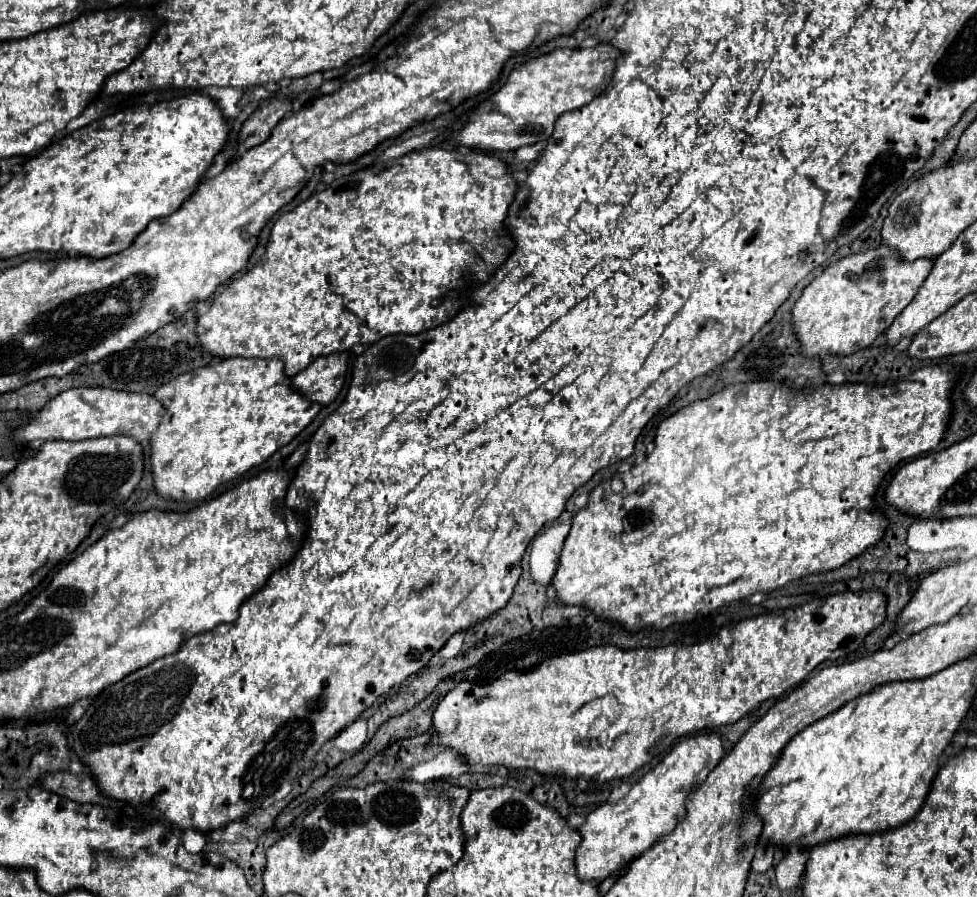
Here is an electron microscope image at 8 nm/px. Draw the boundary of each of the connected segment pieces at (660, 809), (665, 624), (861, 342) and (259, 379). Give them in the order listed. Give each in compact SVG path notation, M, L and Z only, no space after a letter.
M696 735L696 737L684 737L680 739L672 751L652 769L648 771L638 783L632 785L632 789L626 793L624 799L618 803L604 803L596 807L586 821L578 827L578 833L582 835L582 841L576 851L576 871L580 881L604 881L612 873L622 871L632 859L640 857L644 851L648 851L660 837L672 833L676 825L686 815L686 803L692 791L696 791L708 777L708 773L720 763L724 755L724 745L718 735Z
M930 365L924 367L924 383L920 381L894 381L890 385L822 385L812 391L794 391L786 385L774 383L750 383L750 385L732 385L712 395L710 399L696 401L670 419L666 419L656 433L654 451L644 459L644 463L632 467L624 477L624 491L614 493L610 481L600 483L588 499L588 505L580 509L572 521L570 533L564 541L558 569L552 577L552 589L556 591L556 599L564 605L580 605L586 611L600 615L604 619L612 619L626 627L628 631L638 631L642 627L658 627L668 629L676 623L692 623L696 615L710 613L722 605L728 605L738 599L752 597L754 593L770 593L778 587L784 587L790 581L802 579L806 575L832 571L842 567L852 557L860 555L866 547L878 543L884 535L888 521L874 509L872 497L882 481L882 477L894 469L898 463L918 457L922 453L932 451L950 421L950 389L954 385L954 369L948 365Z
M884 245L832 263L802 291L792 307L790 321L800 343L798 353L802 357L818 357L824 353L844 357L866 349L916 297L932 265L934 261L928 259L916 259L912 263L898 261L894 251Z
M230 357L220 363L206 365L174 377L162 385L154 397L166 407L170 421L162 421L158 431L150 435L150 463L156 495L172 501L202 501L216 487L238 479L252 467L264 463L280 447L290 443L320 411L320 405L310 405L300 393L292 393L288 377L284 377L280 359L242 359Z

